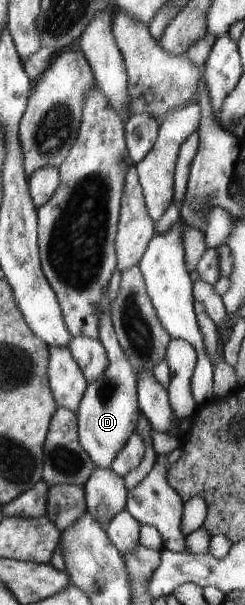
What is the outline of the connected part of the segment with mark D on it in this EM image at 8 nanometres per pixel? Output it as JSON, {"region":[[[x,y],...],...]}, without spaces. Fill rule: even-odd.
{"region":[[[111,311],[104,313],[100,319],[99,340],[104,346],[108,356],[108,367],[98,377],[96,381],[92,381],[84,393],[84,397],[80,402],[77,413],[77,435],[82,449],[88,453],[90,461],[95,467],[102,469],[111,469],[110,465],[118,452],[126,445],[126,441],[130,439],[136,431],[136,421],[138,421],[139,405],[136,397],[137,378],[134,375],[132,365],[128,363],[130,359],[126,359],[118,337],[112,325]]]}

